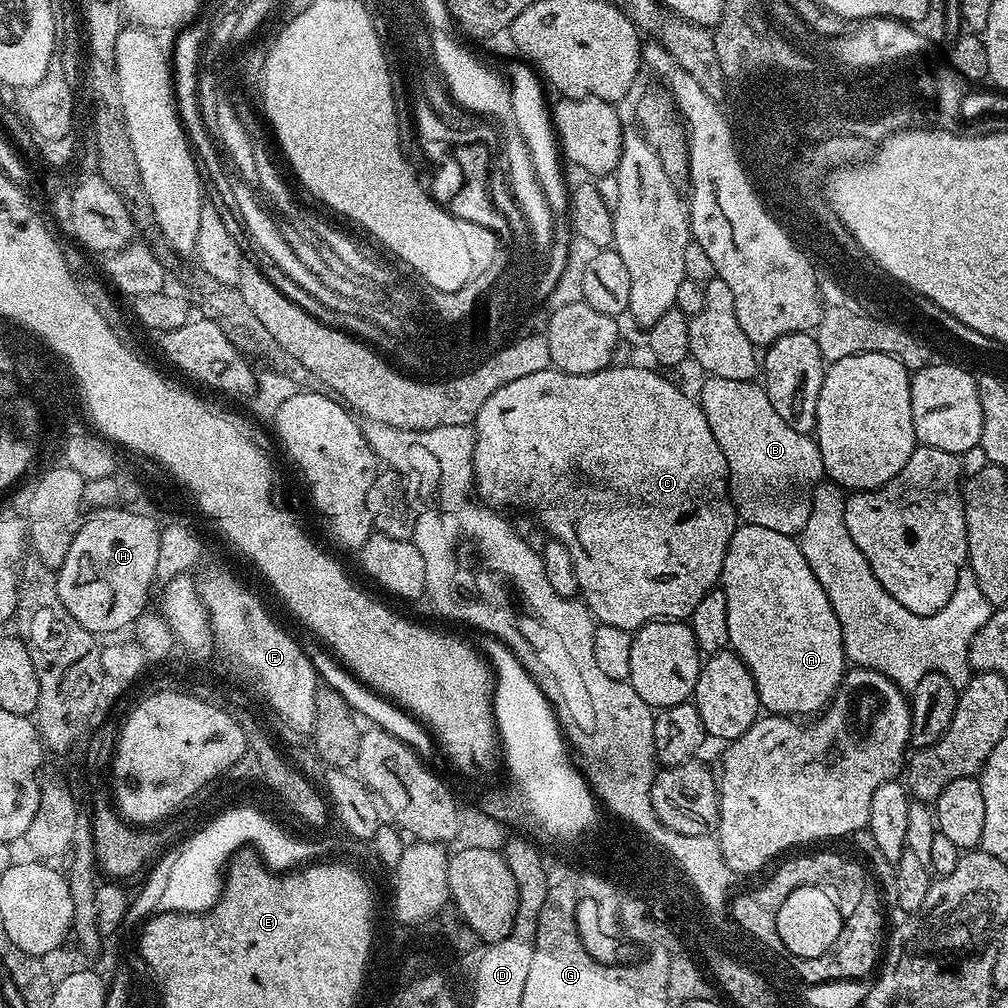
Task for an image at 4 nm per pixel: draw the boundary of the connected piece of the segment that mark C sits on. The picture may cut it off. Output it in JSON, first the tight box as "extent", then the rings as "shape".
{"extent":[472,366,738,633],"shape":[[[609,366],[603,368],[601,372],[594,374],[586,374],[579,376],[578,374],[570,374],[569,372],[557,372],[555,368],[547,368],[538,374],[526,374],[526,378],[518,378],[515,382],[506,382],[506,386],[502,386],[502,390],[494,390],[494,394],[490,394],[490,398],[486,398],[486,402],[482,406],[482,410],[478,410],[474,421],[474,431],[476,441],[474,442],[474,458],[472,459],[472,478],[474,487],[481,500],[485,504],[497,509],[514,508],[512,510],[523,510],[529,513],[533,520],[539,524],[540,528],[547,533],[551,539],[562,542],[566,546],[566,550],[570,550],[570,558],[574,562],[574,574],[578,574],[578,586],[580,587],[579,595],[582,597],[583,603],[587,604],[588,611],[599,623],[606,626],[618,626],[618,630],[626,630],[635,633],[636,629],[643,628],[645,624],[651,624],[654,620],[682,620],[687,621],[694,614],[694,606],[698,606],[698,602],[702,602],[702,598],[706,598],[706,594],[717,587],[720,571],[724,565],[726,558],[726,550],[728,543],[732,537],[733,530],[738,527],[738,517],[734,511],[734,500],[730,495],[730,477],[728,475],[728,463],[722,454],[722,450],[718,446],[718,442],[714,442],[714,434],[710,434],[710,422],[706,422],[706,414],[700,409],[699,403],[695,399],[692,400],[679,388],[676,384],[671,384],[664,376],[652,376],[652,372],[648,368],[616,368],[617,366]]]}

